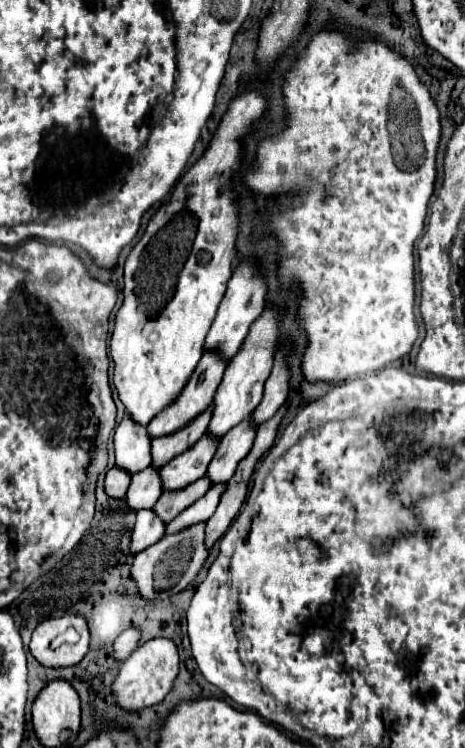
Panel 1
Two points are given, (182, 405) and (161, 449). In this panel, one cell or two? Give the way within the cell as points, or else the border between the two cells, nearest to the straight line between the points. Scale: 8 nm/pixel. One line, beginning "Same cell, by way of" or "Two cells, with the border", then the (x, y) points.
Two cells, with the border (153, 438), (176, 432), (180, 427), (187, 425), (200, 413), (203, 413), (206, 407), (213, 404)

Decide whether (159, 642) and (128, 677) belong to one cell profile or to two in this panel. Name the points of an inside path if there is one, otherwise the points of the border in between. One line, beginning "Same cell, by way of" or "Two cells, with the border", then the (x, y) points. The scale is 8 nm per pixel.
Same cell, by way of (136, 666)

